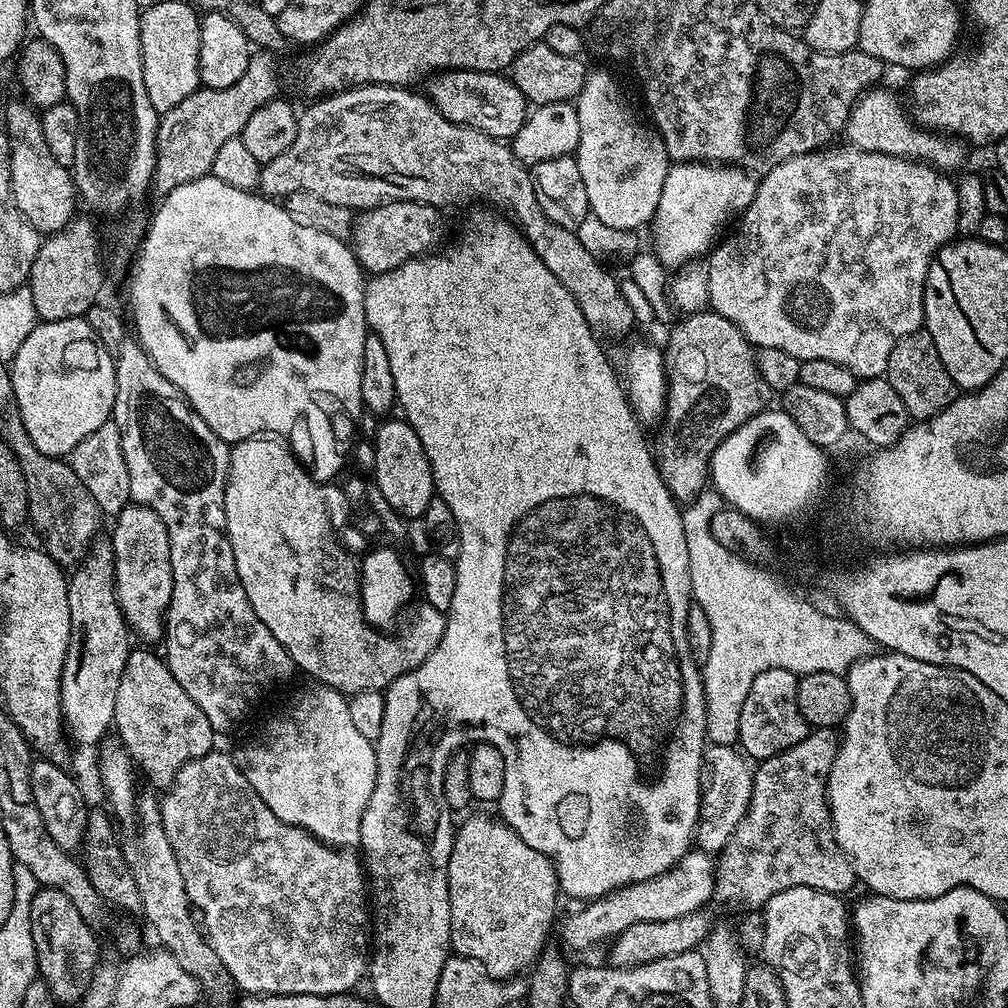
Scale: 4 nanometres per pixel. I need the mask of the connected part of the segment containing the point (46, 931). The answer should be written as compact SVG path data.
M41 888L30 902L30 926L36 947L36 967L39 979L50 986L50 994L57 1005L79 1005L92 981L97 964L101 963L100 948L96 945L93 925L78 914L78 906L62 894L62 890Z

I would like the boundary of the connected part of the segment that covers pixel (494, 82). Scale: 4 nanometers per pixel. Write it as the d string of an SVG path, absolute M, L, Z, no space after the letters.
M450 70L437 72L427 81L426 95L450 122L478 130L495 140L511 141L530 115L528 99L507 75L498 72Z

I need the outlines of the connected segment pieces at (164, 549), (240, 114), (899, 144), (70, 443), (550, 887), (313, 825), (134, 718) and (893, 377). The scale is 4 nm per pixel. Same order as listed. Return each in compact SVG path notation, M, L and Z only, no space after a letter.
M129 503L115 520L110 539L116 563L116 597L129 633L140 639L137 641L152 646L155 640L165 639L168 603L172 601L170 534L166 534L166 522L150 506Z
M256 50L249 55L246 74L225 88L199 87L190 98L178 102L174 110L160 116L156 135L156 173L152 175L155 191L167 194L186 182L209 175L218 149L230 138L240 135L250 114L266 102L277 99L280 80L276 77L273 53Z
M884 87L869 88L856 101L856 105L850 110L848 120L844 123L843 139L848 139L845 141L858 150L901 156L907 160L919 160L945 174L959 173L967 165L964 163L968 160L969 149L965 141L921 128L912 119L905 101L901 97L900 101L890 89Z
M71 316L69 320L50 320L37 323L34 331L26 338L26 342L22 342L22 346L18 346L18 354L10 361L10 367L14 382L14 398L18 398L18 410L22 414L22 422L26 422L30 442L34 442L34 446L38 446L38 450L42 454L57 458L71 457L74 446L78 446L78 442L82 442L82 438L86 438L86 434L94 434L94 430L98 430L98 426L102 426L107 420L112 419L112 407L116 401L116 362L114 357L100 344L99 338L96 337L94 330L84 318Z
M472 816L469 820L464 820L461 824L458 824L455 829L452 838L452 849L448 852L448 921L450 922L448 939L451 951L455 955L474 958L474 962L481 964L486 970L486 974L490 974L495 980L510 980L519 977L523 973L520 971L524 967L525 971L543 951L546 944L544 938L548 934L548 927L551 926L552 919L554 919L553 924L557 919L556 896L559 897L561 891L560 882L556 878L556 867L552 865L552 860L546 858L538 850L526 846L526 842L522 842L520 835L509 824L505 824L503 819L493 816Z
M313 683L311 687L302 689L261 730L257 740L234 752L234 759L258 798L262 798L262 802L266 802L282 822L306 830L333 848L348 850L360 843L362 814L370 802L370 794L374 794L376 745L354 726L350 718L349 697L345 693L325 684Z
M144 646L131 649L126 658L126 666L122 670L122 678L118 682L118 698L114 698L114 732L117 732L119 743L132 757L133 765L148 778L149 782L159 790L171 788L178 770L186 766L186 762L202 758L213 751L214 733L210 726L210 718L198 710L198 705L182 686L178 686L178 678L168 669L167 659L163 655L155 656L152 650Z
M927 330L906 334L906 338L896 343L894 350L890 350L886 379L890 386L894 386L898 398L902 398L902 406L906 406L909 417L916 422L928 420L946 410L958 395L954 378L950 378L946 366L942 366L938 346L934 346L934 338L930 338Z

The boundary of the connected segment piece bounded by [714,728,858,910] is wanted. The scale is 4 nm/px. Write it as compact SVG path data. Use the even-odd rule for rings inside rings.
M818 728L809 731L798 746L790 746L790 750L782 750L782 754L759 761L752 773L750 806L742 822L738 822L738 830L730 834L730 842L726 842L715 861L715 903L741 904L744 910L760 910L766 901L774 898L774 894L794 886L810 886L814 890L837 894L845 894L857 887L856 872L848 856L836 845L832 816L828 812L828 775L837 747L837 733L831 728Z

